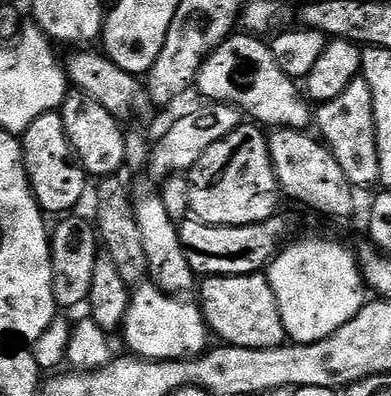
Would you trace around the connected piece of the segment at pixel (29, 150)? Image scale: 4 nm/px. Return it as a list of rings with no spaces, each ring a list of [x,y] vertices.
[[[58,111],[41,114],[41,118],[37,118],[37,122],[33,122],[33,126],[29,126],[29,130],[21,133],[21,143],[23,145],[23,161],[27,167],[27,177],[31,183],[31,189],[35,191],[35,197],[40,208],[47,214],[51,214],[51,212],[59,212],[58,214],[74,213],[78,209],[75,207],[82,202],[83,195],[87,192],[89,177],[79,160],[78,154],[75,153],[69,142],[69,134],[65,134],[65,122],[62,115]]]

